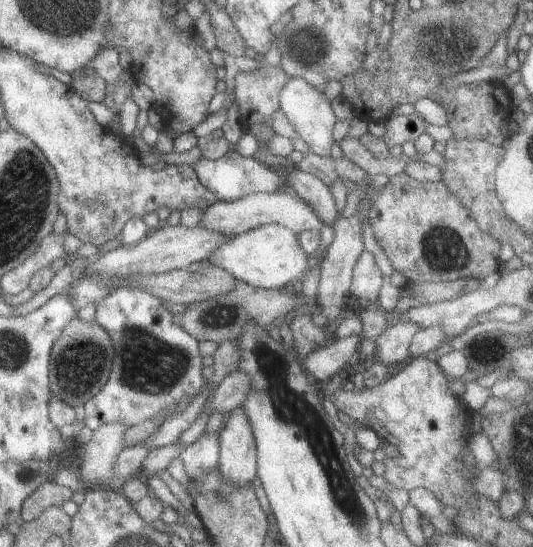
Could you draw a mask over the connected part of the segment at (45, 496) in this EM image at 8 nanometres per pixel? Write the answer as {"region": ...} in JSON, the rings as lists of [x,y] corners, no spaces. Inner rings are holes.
{"region":[[[51,479],[47,480],[21,503],[20,521],[35,519],[47,507],[60,506],[63,501],[69,501],[72,494],[69,488],[55,484]]]}

